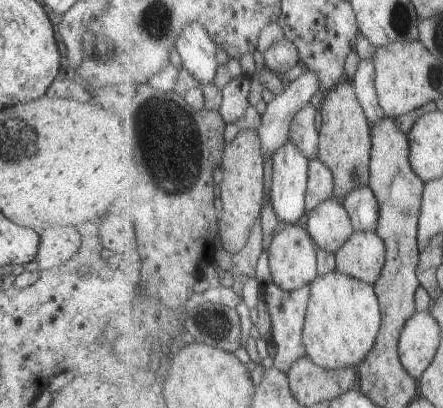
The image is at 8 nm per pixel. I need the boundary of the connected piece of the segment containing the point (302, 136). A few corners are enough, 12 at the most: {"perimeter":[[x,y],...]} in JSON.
{"perimeter":[[311,103],[297,113],[290,140],[311,160],[320,156],[322,109]]}

